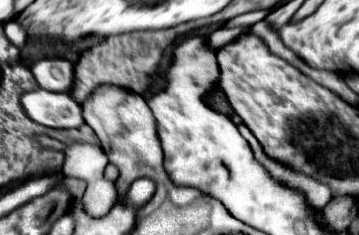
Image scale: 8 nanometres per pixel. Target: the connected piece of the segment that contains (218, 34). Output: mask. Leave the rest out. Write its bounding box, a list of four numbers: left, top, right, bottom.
[208,26,250,50]

